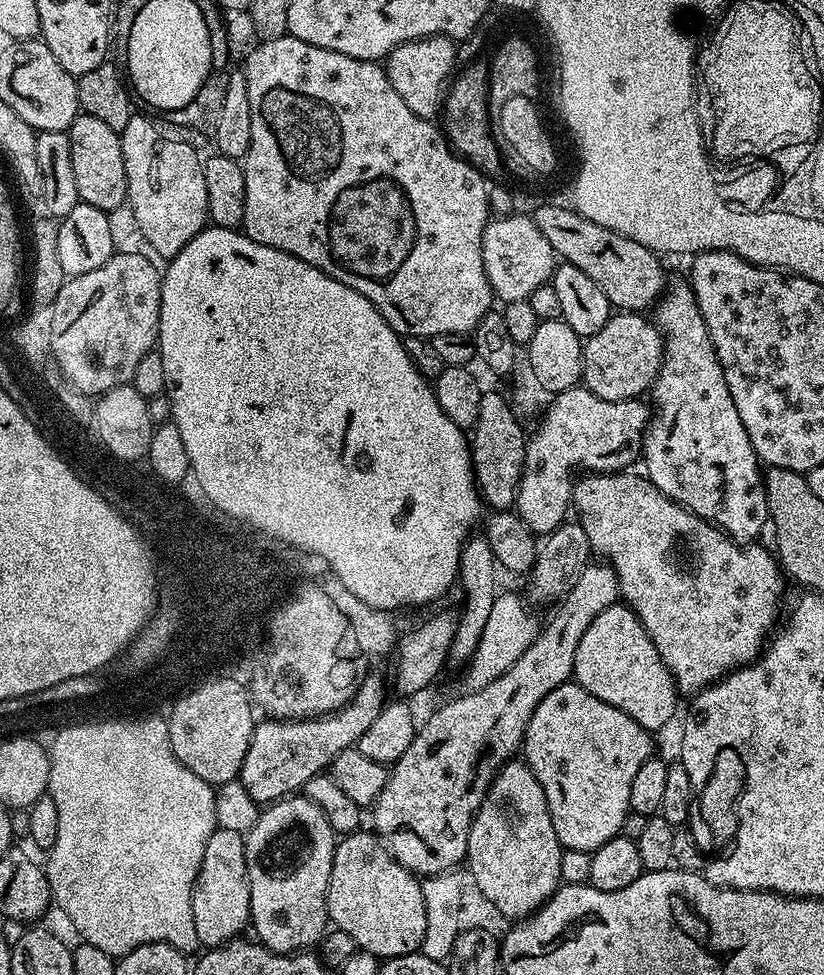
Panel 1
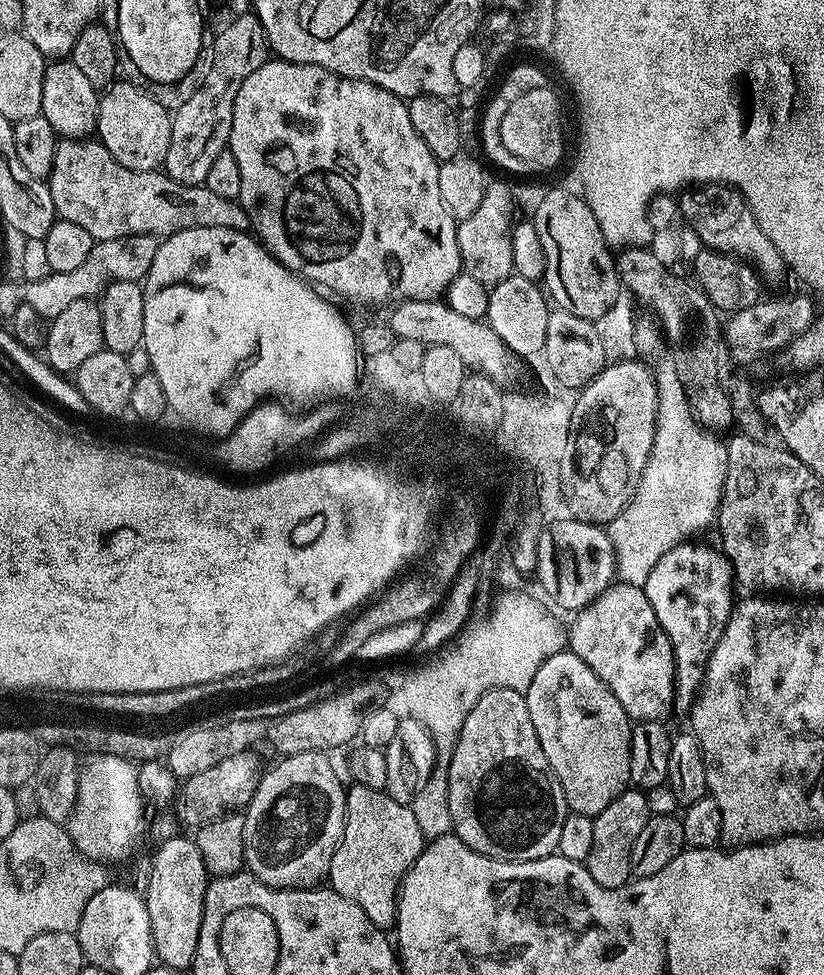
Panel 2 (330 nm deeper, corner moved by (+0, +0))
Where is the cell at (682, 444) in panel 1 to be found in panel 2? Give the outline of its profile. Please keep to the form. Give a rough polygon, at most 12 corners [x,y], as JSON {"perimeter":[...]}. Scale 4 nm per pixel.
{"perimeter":[[686,542],[642,585],[691,713],[734,607],[727,559]]}

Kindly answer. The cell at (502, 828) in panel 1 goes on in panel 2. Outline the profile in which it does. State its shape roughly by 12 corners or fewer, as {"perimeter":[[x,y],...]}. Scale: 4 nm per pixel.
{"perimeter":[[486,690],[448,767],[451,831],[556,852],[568,803],[528,697]]}

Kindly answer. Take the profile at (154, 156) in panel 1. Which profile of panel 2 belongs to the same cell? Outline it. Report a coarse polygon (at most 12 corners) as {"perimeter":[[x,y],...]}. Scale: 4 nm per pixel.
{"perimeter":[[123,78],[100,96],[96,132],[122,166],[159,169],[172,116]]}

